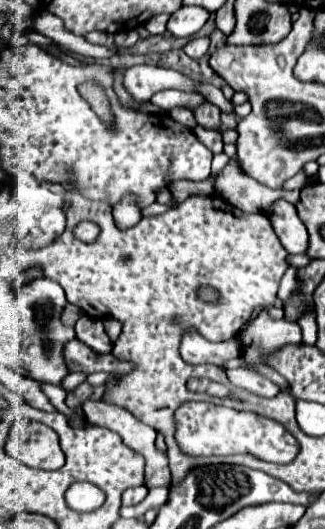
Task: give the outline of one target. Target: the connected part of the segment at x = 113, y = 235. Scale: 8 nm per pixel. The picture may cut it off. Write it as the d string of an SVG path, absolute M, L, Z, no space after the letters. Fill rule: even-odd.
M44 192L42 202L60 206L66 212L66 230L44 248L20 250L18 274L38 268L42 278L50 278L64 288L70 304L76 304L94 318L112 316L122 322L122 336L114 344L112 354L132 360L136 370L128 376L112 374L112 384L106 384L104 396L134 410L138 420L164 434L174 482L186 476L192 466L224 463L220 457L193 458L182 450L170 450L170 416L184 402L232 406L232 400L194 394L186 388L186 382L194 376L216 380L216 366L186 364L178 354L178 346L186 330L198 330L210 342L230 340L256 308L268 308L276 302L276 288L280 276L284 276L282 268L288 268L288 252L276 240L268 216L246 214L236 208L228 210L212 196L190 196L176 210L142 218L130 230L118 230L112 208L72 194L68 194L68 200L70 206L64 208L62 196ZM82 220L94 222L100 228L94 242L82 242L74 236L74 228ZM202 286L216 288L218 302L200 300L198 288Z

